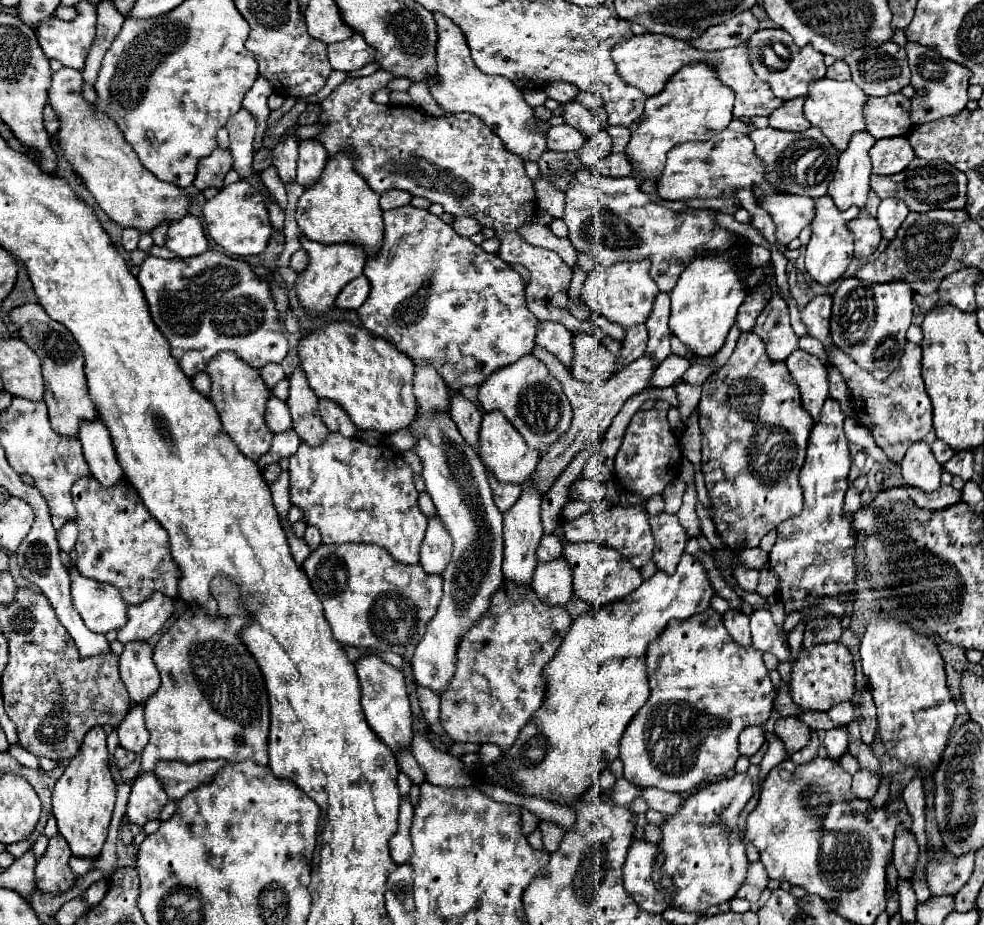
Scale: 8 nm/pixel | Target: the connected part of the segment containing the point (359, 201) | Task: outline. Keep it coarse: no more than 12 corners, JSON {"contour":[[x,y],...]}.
{"contour":[[344,152],[298,200],[298,228],[320,244],[384,240],[378,198]]}

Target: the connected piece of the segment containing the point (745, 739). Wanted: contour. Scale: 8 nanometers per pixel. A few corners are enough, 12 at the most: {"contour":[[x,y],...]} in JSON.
{"contour":[[760,726],[740,734],[740,754],[754,756],[766,742]]}

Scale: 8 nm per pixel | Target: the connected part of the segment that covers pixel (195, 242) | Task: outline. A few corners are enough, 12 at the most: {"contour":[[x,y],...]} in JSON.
{"contour":[[184,216],[168,228],[166,248],[180,258],[208,250],[204,226]]}

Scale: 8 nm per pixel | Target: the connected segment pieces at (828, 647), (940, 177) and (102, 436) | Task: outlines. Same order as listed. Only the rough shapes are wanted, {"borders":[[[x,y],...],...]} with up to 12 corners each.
{"borders":[[[842,642],[800,650],[792,700],[828,712],[856,692]],[[944,160],[872,174],[880,198],[914,212],[964,210],[968,180]],[[82,424],[80,442],[102,488],[122,482],[106,426]]]}

